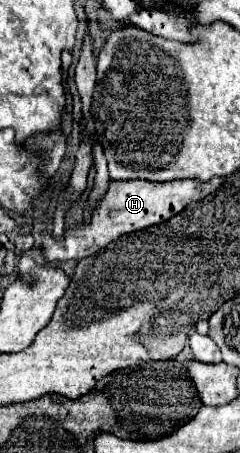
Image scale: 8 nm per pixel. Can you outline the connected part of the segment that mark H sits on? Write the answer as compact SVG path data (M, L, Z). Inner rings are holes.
M214 177L210 181L196 181L196 179L176 179L166 183L150 183L150 181L110 181L110 187L106 191L104 201L100 203L100 211L92 215L90 225L80 225L78 229L66 231L64 239L58 243L52 235L42 237L42 251L46 261L80 261L84 257L90 257L92 253L98 253L104 249L110 241L114 241L120 235L140 231L150 225L158 225L162 221L168 221L176 213L184 211L186 205L192 201L204 199L212 191L220 187L222 179Z

